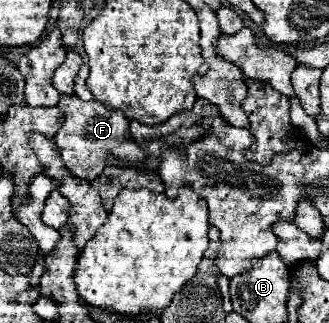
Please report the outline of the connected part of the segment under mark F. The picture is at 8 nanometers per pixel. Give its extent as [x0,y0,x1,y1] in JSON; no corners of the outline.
[55,95,145,181]

